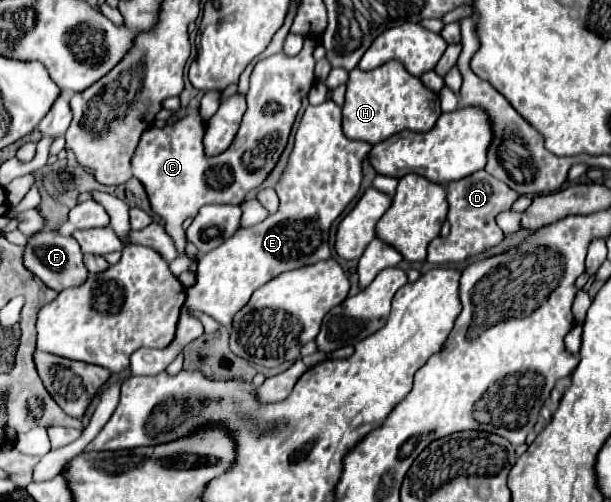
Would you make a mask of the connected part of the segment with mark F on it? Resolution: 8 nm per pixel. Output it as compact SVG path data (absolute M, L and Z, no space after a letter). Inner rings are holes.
M42 231L30 237L24 253L24 265L54 291L64 291L66 287L80 287L88 279L88 269L82 261L80 245L72 237L58 235L56 231Z

